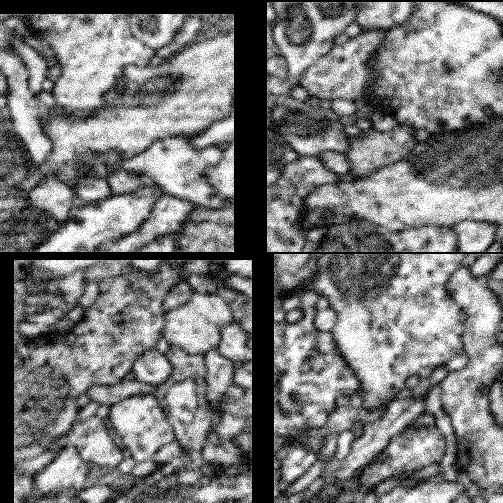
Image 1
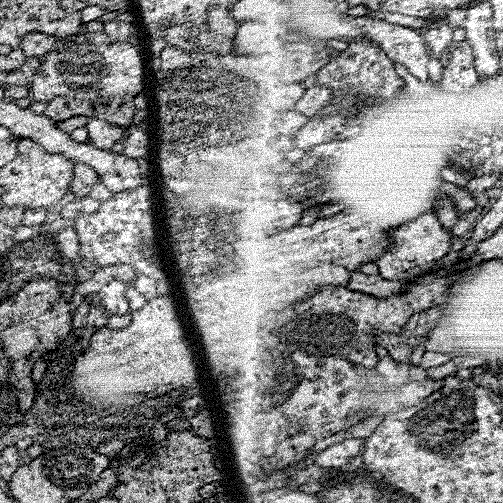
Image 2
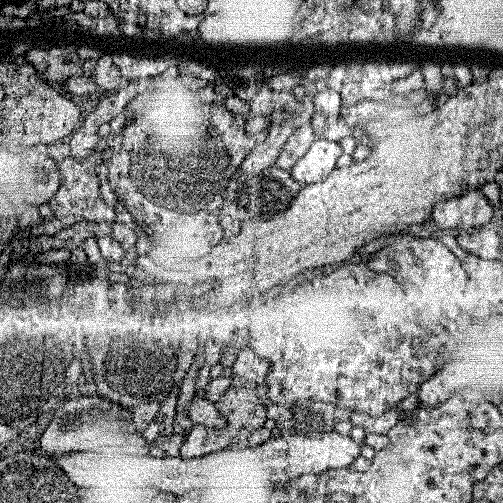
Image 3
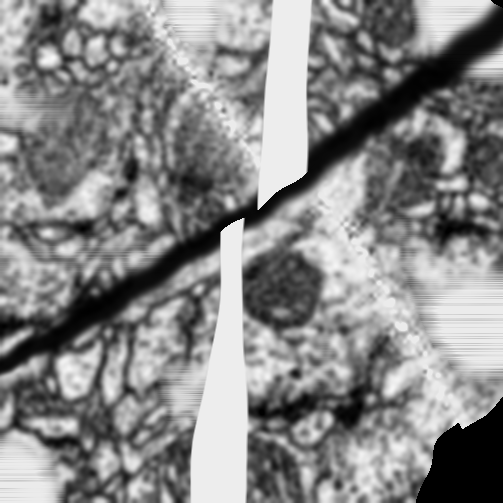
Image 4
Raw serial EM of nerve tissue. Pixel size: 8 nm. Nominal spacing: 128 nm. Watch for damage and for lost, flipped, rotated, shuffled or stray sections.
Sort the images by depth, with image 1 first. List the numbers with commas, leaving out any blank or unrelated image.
1, 2, 4, 3

